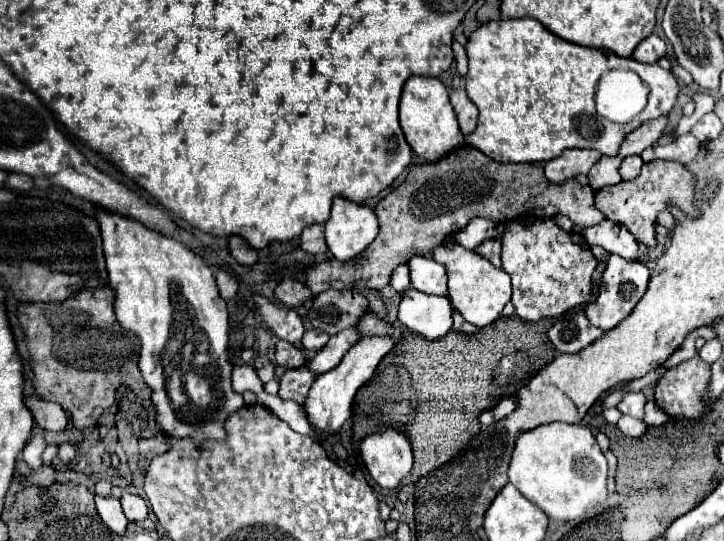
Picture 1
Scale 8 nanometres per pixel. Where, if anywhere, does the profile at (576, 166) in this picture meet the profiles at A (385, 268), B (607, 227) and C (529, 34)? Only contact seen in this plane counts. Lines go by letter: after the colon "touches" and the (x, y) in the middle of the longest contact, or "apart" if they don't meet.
A: touches (550, 181)
B: apart
C: touches (573, 148)

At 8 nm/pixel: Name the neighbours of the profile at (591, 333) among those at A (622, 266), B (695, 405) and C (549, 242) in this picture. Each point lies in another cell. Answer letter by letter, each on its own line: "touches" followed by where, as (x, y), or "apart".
A: touches (591, 322)
B: apart
C: touches (567, 311)

